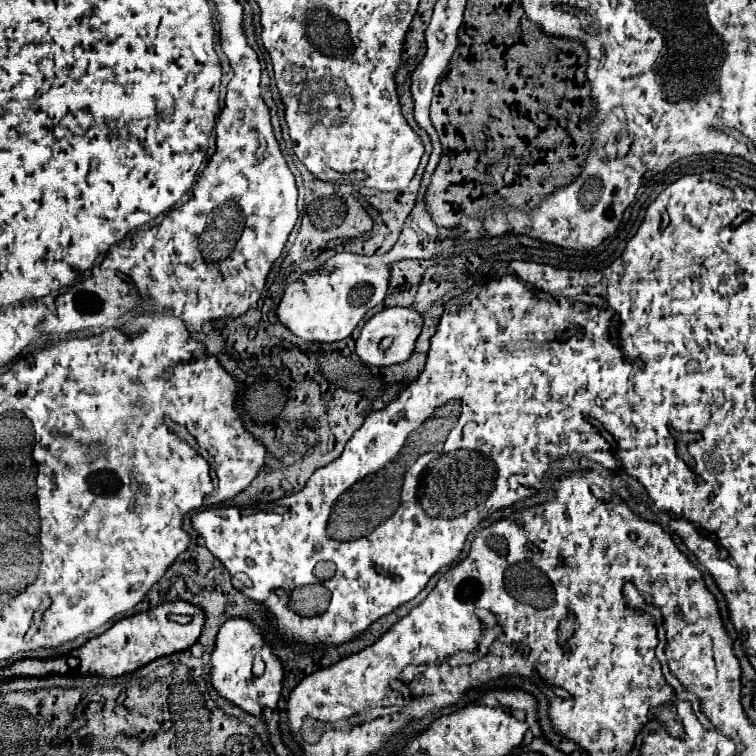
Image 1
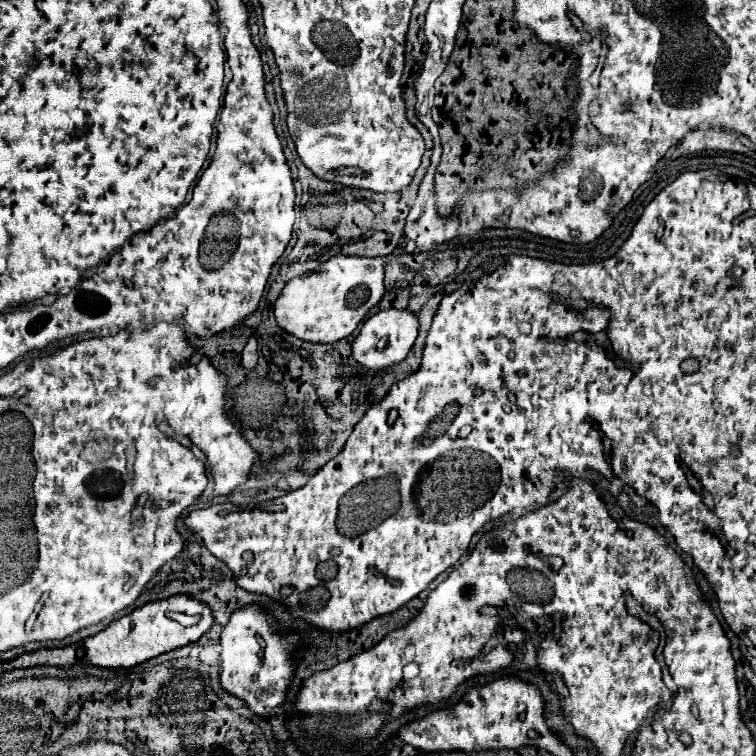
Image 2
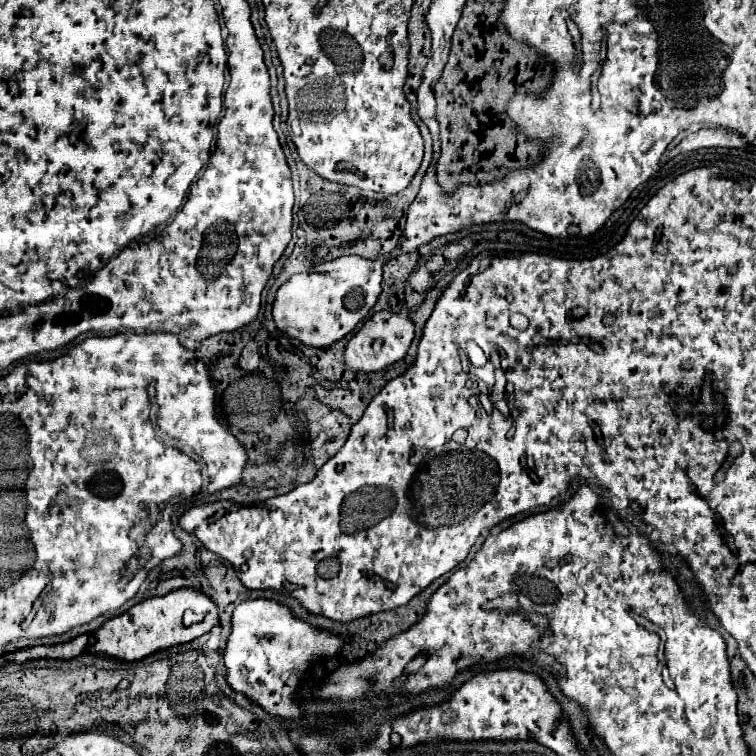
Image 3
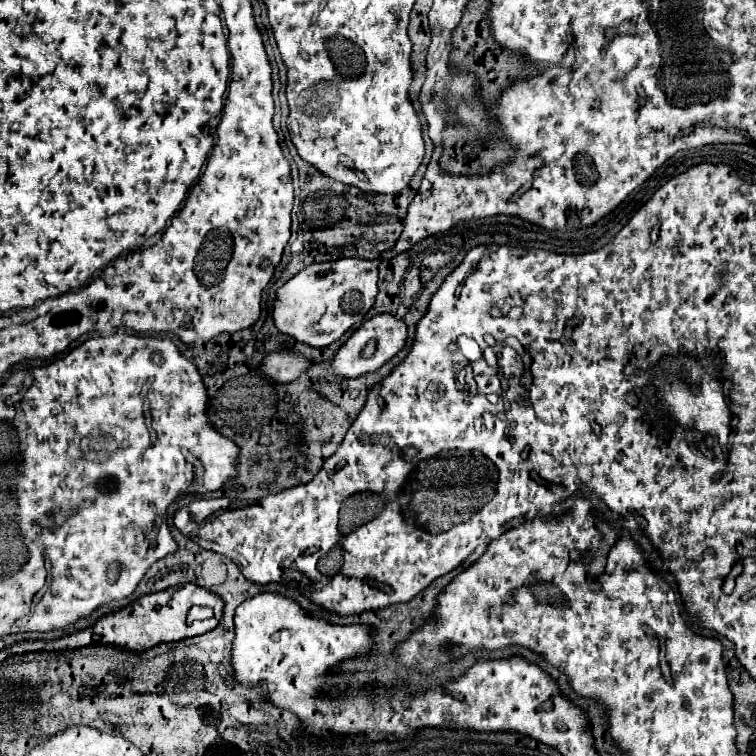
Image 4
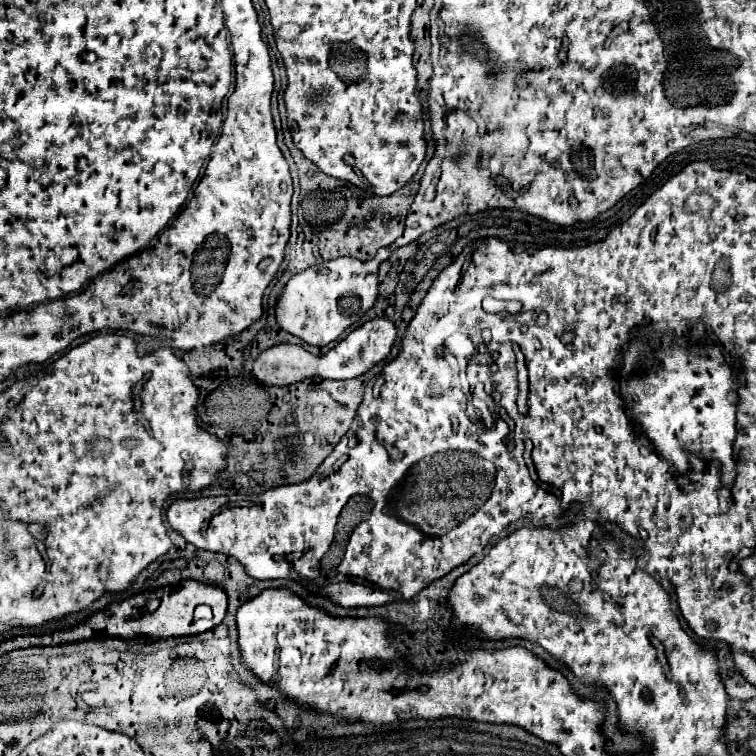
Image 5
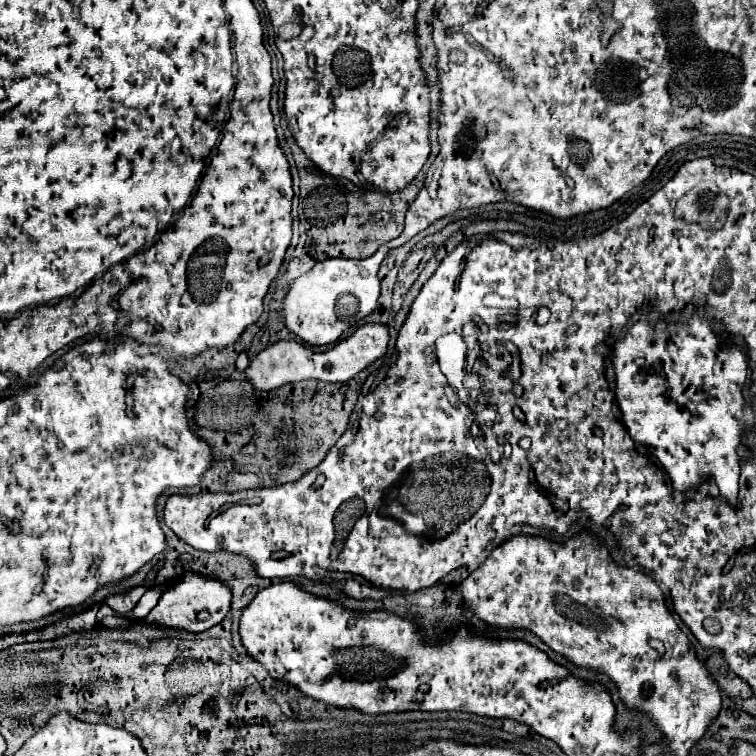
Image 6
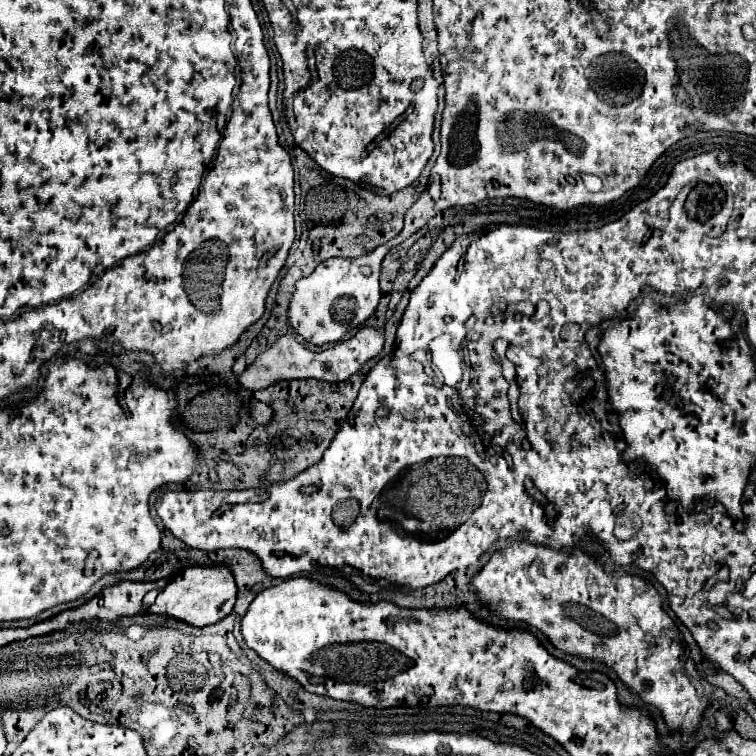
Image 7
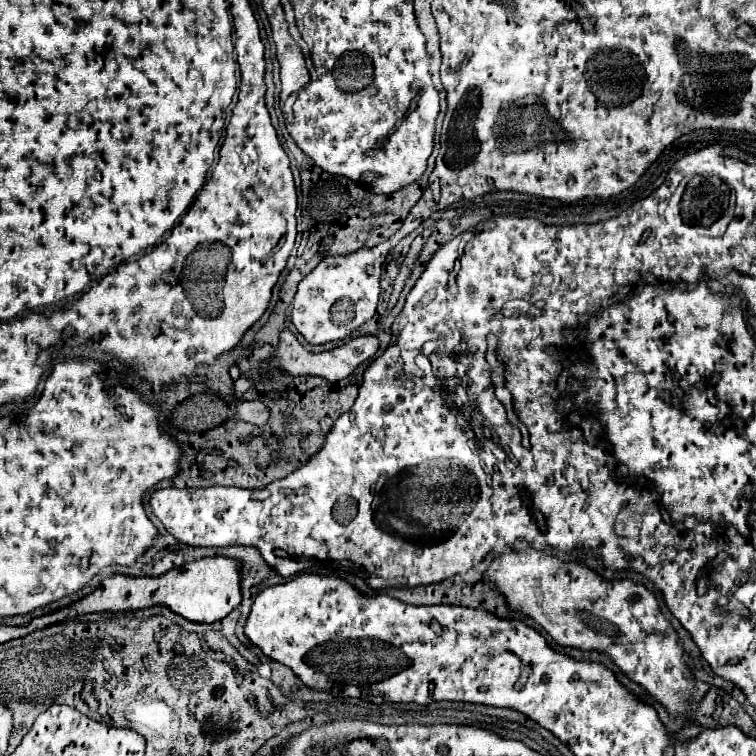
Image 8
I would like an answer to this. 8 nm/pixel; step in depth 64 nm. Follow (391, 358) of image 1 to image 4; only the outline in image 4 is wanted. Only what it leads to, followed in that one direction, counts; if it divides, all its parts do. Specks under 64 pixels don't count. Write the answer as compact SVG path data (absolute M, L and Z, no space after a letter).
M376 314L374 318L366 320L346 340L346 344L336 352L336 356L332 360L332 368L338 376L344 376L344 378L358 378L362 374L374 372L380 366L384 366L390 358L394 358L406 346L406 338L408 338L408 328L406 328L404 320L400 320L392 314Z

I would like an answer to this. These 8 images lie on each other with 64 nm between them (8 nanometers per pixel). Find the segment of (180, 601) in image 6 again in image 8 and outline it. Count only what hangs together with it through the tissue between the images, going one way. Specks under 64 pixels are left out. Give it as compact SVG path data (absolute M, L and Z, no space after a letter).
M222 556L216 558L202 558L190 562L182 568L174 568L158 578L130 578L116 574L106 578L98 590L88 594L86 598L78 600L76 604L56 610L52 614L34 618L28 628L48 628L52 624L60 624L68 618L76 618L80 614L92 612L136 612L150 606L166 606L174 614L200 624L212 624L226 618L236 606L240 604L240 572L236 572L236 560L228 560Z

